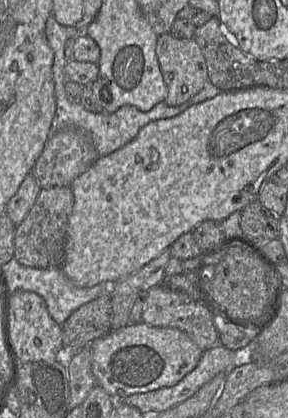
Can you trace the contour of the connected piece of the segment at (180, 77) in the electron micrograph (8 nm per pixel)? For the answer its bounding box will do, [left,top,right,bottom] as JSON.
[156,33,209,106]

